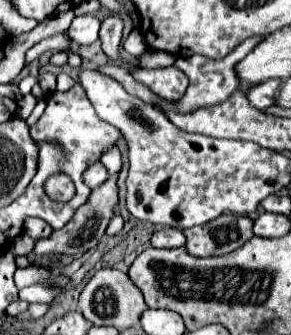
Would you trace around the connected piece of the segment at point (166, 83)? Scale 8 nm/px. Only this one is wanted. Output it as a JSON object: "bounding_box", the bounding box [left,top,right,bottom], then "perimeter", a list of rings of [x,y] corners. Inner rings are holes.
{"bounding_box":[133,67,187,101],"perimeter":[[[177,67],[165,69],[135,69],[133,79],[141,85],[147,85],[157,97],[165,101],[179,101],[187,89],[187,75]]]}

